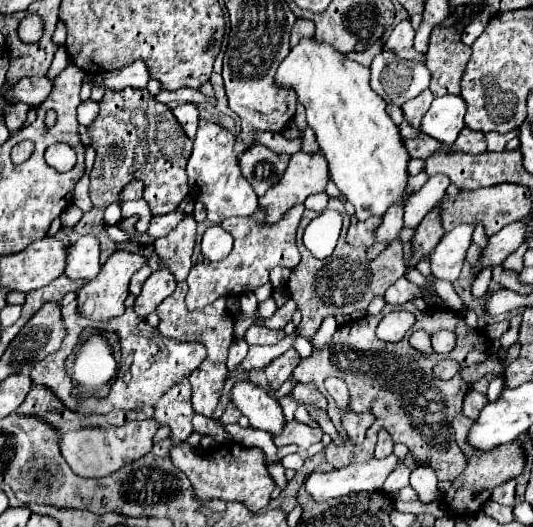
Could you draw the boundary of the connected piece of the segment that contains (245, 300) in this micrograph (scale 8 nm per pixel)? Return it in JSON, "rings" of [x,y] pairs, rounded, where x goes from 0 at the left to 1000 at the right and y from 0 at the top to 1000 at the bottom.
{"rings":[[[465,554],[465,558],[454,558],[454,562],[450,564],[452,565],[448,567],[448,571],[456,596],[463,602],[484,605],[480,588],[484,586],[482,579],[486,577],[486,573],[482,565],[477,565],[478,564],[477,556]]]}

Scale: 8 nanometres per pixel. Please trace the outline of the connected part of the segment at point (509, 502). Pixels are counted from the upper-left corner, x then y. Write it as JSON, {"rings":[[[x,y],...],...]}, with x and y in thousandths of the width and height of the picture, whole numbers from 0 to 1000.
{"rings":[[[968,911],[961,915],[946,915],[946,922],[934,922],[927,934],[923,934],[923,949],[942,956],[942,960],[964,960],[964,922],[968,922]]]}

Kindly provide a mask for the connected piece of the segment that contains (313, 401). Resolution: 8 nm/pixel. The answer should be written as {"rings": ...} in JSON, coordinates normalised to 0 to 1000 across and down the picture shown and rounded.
{"rings":[[[555,729],[548,740],[548,755],[567,770],[593,770],[600,778],[612,778],[612,755],[593,729]]]}

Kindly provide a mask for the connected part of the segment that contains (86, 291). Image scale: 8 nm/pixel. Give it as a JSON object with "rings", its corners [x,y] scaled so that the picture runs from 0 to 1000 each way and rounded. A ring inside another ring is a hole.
{"rings":[[[221,474],[214,478],[203,497],[191,505],[188,520],[169,531],[161,543],[154,543],[146,554],[143,554],[143,569],[146,569],[146,588],[158,603],[169,603],[169,607],[206,607],[206,603],[218,603],[218,600],[229,600],[233,596],[233,569],[240,562],[240,535],[248,528],[248,520],[266,505],[274,501],[270,486],[263,482],[248,482],[248,478],[236,478],[236,474]]]}

